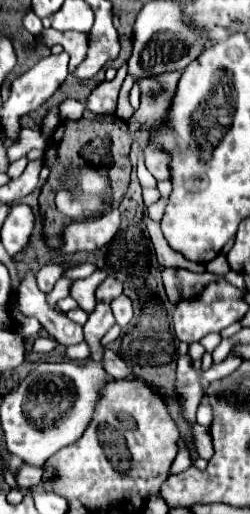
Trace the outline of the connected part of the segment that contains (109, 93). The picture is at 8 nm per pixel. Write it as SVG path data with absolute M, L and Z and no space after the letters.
M127 63L122 66L122 69L117 70L116 77L112 81L104 81L100 83L90 97L86 99L88 109L92 113L102 113L102 115L114 115L116 111L116 101L118 101L118 91L122 87L122 81L127 76Z

